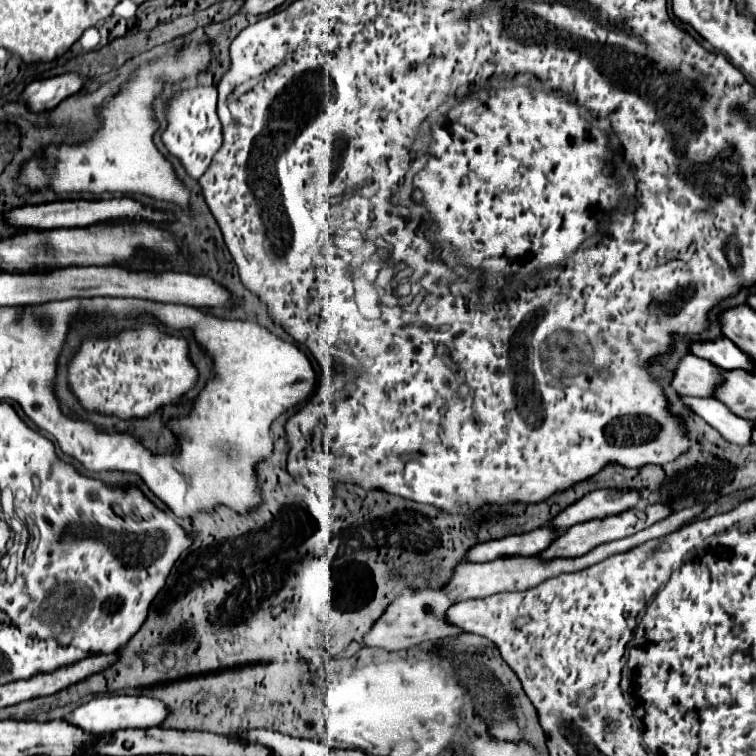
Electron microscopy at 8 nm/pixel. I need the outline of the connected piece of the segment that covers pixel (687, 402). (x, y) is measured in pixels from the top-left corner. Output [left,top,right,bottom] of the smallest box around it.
[680,397,752,445]

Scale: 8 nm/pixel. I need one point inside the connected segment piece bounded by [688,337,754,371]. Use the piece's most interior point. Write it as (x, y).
(722, 352)

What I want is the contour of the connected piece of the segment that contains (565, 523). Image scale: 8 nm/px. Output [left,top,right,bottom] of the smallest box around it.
[548,489,638,533]

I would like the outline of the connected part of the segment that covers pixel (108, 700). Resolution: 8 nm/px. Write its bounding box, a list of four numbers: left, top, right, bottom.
[66,695,168,735]

